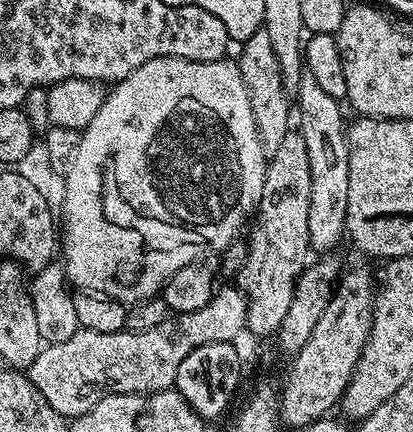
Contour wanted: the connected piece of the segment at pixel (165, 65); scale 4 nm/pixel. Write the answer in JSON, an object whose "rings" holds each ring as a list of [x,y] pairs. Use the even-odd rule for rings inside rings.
{"rings":[[[180,56],[153,58],[145,62],[145,66],[137,66],[137,70],[118,81],[108,91],[101,110],[97,110],[97,114],[93,116],[93,122],[89,122],[89,126],[82,129],[77,150],[65,169],[64,202],[61,207],[61,265],[68,281],[76,289],[100,292],[128,306],[158,297],[168,278],[177,274],[177,270],[181,270],[185,262],[193,262],[193,258],[197,258],[203,252],[222,252],[225,246],[229,246],[229,242],[233,242],[242,233],[239,231],[242,230],[243,223],[245,228],[252,219],[253,213],[259,207],[261,186],[265,186],[269,156],[263,151],[257,122],[253,118],[253,106],[249,102],[241,70],[238,63],[231,61],[230,64],[229,61],[230,59],[224,58],[213,62],[201,62],[186,60]]]}

